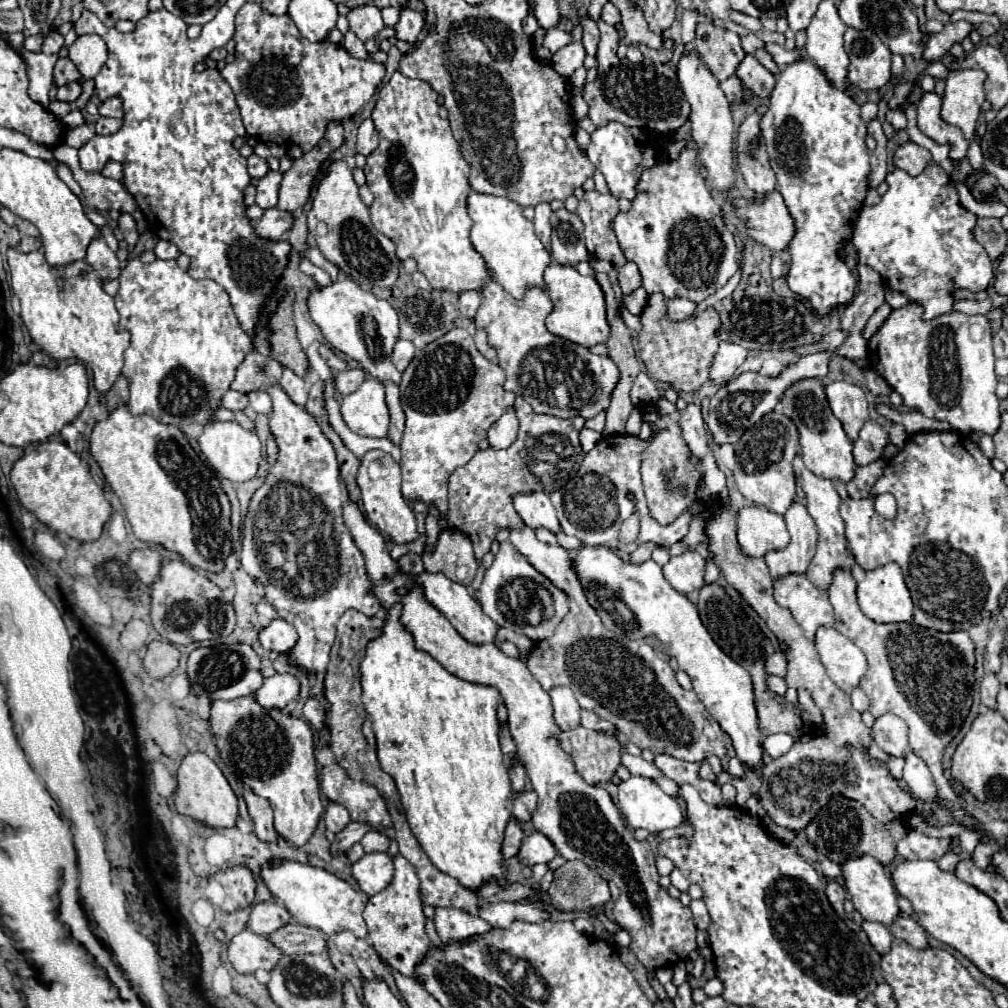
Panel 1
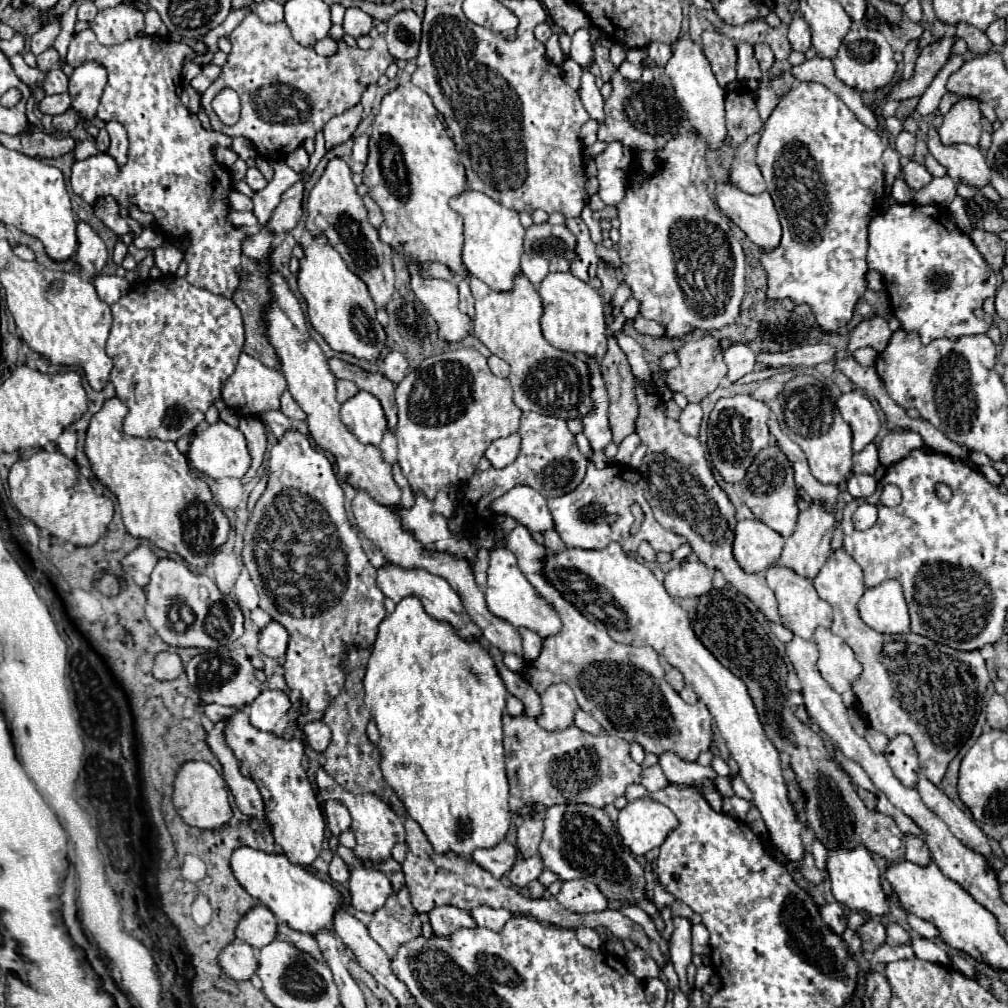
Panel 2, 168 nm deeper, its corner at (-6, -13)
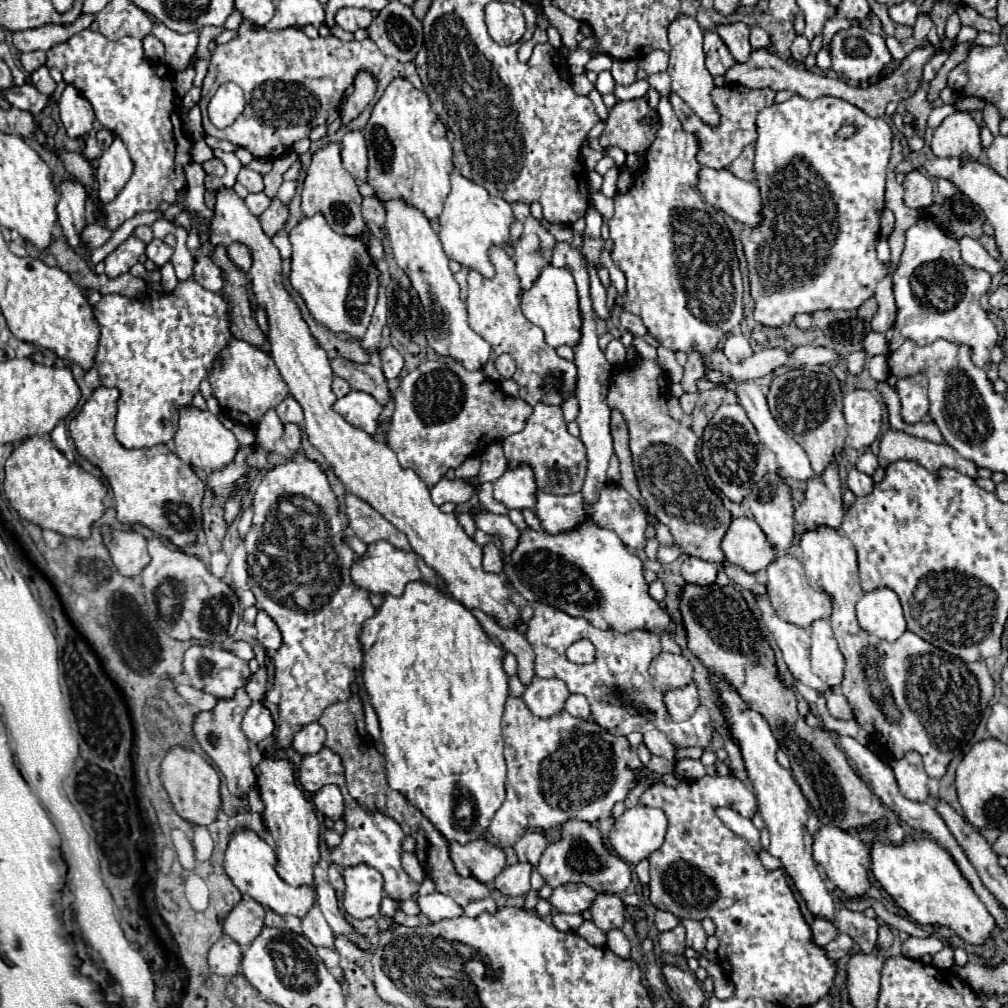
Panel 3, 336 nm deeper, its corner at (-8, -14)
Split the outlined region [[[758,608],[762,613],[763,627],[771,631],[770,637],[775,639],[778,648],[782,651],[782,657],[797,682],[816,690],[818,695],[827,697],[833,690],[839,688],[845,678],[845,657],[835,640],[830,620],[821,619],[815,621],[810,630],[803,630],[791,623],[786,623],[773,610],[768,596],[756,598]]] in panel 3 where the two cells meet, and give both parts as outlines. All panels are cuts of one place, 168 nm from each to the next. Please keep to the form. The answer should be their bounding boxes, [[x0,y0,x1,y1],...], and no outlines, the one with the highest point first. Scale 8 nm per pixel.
[[756,596,833,697],[810,620,845,688]]

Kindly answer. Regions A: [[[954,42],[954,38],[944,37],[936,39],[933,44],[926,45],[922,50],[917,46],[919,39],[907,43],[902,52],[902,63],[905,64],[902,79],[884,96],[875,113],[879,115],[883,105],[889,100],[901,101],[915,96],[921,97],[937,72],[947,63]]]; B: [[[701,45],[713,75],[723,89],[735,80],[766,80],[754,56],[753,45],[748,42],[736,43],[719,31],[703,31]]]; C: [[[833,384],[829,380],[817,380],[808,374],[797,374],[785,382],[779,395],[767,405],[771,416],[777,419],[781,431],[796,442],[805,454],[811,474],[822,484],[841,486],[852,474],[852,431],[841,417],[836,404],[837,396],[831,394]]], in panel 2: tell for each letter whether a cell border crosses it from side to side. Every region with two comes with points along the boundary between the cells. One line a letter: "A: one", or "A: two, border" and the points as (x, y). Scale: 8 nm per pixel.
A: two, border (920, 50), (916, 57), (912, 75), (908, 79), (902, 79)
B: two, border (736, 43), (737, 59), (735, 74), (738, 79)
C: one

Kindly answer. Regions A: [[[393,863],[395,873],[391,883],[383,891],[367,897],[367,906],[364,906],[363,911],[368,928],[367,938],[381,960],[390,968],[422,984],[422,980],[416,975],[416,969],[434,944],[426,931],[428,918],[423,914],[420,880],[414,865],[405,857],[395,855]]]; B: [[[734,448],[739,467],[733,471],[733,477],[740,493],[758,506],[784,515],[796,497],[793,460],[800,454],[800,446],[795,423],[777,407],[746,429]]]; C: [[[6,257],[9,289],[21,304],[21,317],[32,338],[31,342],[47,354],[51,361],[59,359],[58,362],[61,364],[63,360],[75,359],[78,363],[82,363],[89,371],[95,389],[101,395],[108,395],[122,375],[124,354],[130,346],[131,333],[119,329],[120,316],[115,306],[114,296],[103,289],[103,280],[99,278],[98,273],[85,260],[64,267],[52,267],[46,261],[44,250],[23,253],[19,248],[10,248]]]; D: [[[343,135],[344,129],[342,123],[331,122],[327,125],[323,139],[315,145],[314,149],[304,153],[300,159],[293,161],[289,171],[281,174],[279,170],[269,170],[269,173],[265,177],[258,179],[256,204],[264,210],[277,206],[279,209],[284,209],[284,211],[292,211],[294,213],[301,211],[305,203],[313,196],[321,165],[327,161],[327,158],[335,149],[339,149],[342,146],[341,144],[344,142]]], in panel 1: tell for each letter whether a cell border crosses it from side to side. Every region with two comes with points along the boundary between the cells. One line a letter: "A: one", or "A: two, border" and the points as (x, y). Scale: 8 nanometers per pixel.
A: one
B: one
C: one
D: two, border (282, 174), (279, 190), (277, 205)

